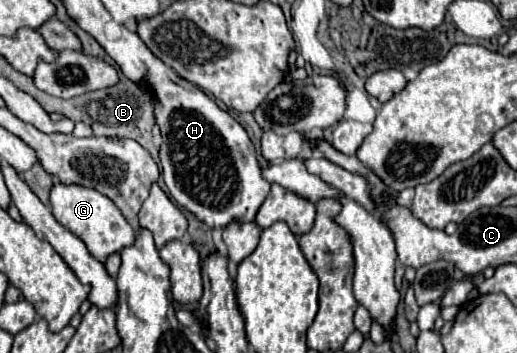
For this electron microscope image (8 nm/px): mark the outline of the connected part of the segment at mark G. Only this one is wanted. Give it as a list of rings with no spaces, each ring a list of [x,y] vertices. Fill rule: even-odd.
[[[53,182],[49,192],[49,202],[57,222],[63,224],[67,230],[71,230],[77,238],[81,238],[91,256],[97,258],[99,262],[105,262],[109,254],[119,252],[125,246],[133,244],[133,228],[129,226],[129,222],[123,218],[117,206],[95,188],[87,188],[81,184]]]

